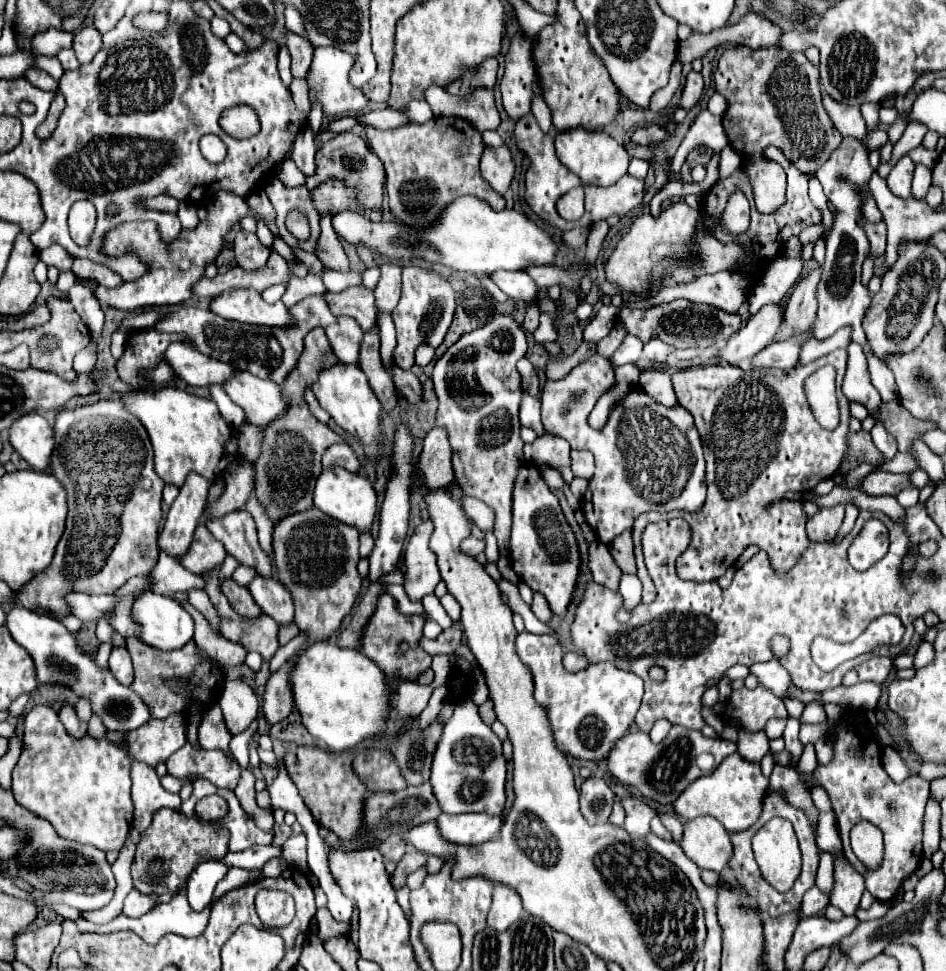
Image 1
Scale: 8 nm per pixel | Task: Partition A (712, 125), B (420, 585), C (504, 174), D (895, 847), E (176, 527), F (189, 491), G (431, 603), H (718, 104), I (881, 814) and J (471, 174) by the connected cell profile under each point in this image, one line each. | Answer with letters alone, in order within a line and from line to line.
A
B
C
D I
E F
G
H
J

